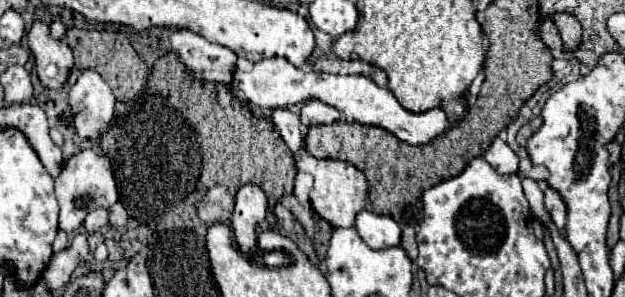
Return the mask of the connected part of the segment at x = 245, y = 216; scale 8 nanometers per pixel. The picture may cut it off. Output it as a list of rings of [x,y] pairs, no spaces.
[[[242,185],[236,193],[236,209],[232,213],[232,233],[236,247],[248,255],[254,263],[266,265],[266,267],[278,267],[278,265],[290,265],[284,251],[279,253],[260,253],[256,247],[256,227],[266,217],[268,201],[264,191],[258,185]]]

